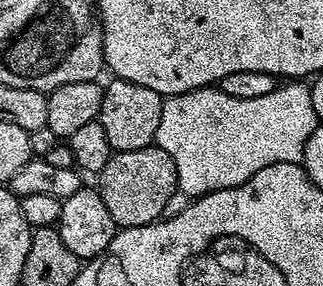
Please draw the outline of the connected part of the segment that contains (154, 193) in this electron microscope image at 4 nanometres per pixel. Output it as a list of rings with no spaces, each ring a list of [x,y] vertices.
[[[154,144],[146,146],[145,148],[133,148],[133,152],[112,153],[109,164],[105,164],[105,168],[100,174],[98,174],[97,182],[99,182],[97,183],[97,189],[99,191],[99,195],[101,196],[101,200],[105,200],[105,208],[109,208],[109,216],[113,216],[115,225],[119,228],[126,228],[128,226],[148,226],[151,222],[160,221],[165,214],[163,209],[170,204],[171,197],[176,197],[177,191],[179,189],[179,185],[177,184],[177,168],[173,164],[173,156],[169,156],[169,152],[165,152],[160,148],[160,146],[156,146]]]

